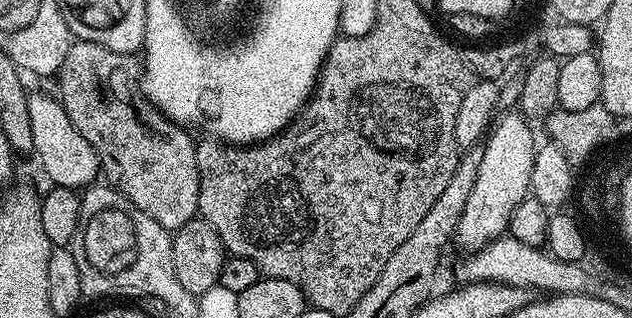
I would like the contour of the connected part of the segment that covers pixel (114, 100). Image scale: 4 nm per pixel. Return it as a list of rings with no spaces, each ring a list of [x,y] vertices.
[[[75,40],[68,55],[64,55],[64,63],[56,74],[56,93],[68,119],[72,121],[72,126],[84,135],[98,153],[101,172],[107,177],[105,180],[119,193],[123,193],[133,205],[140,207],[140,211],[152,215],[156,223],[173,231],[199,216],[200,183],[196,163],[196,141],[186,134],[189,132],[183,126],[175,125],[162,116],[160,110],[142,96],[139,88],[142,71],[143,66],[133,53],[112,51],[100,43]]]

